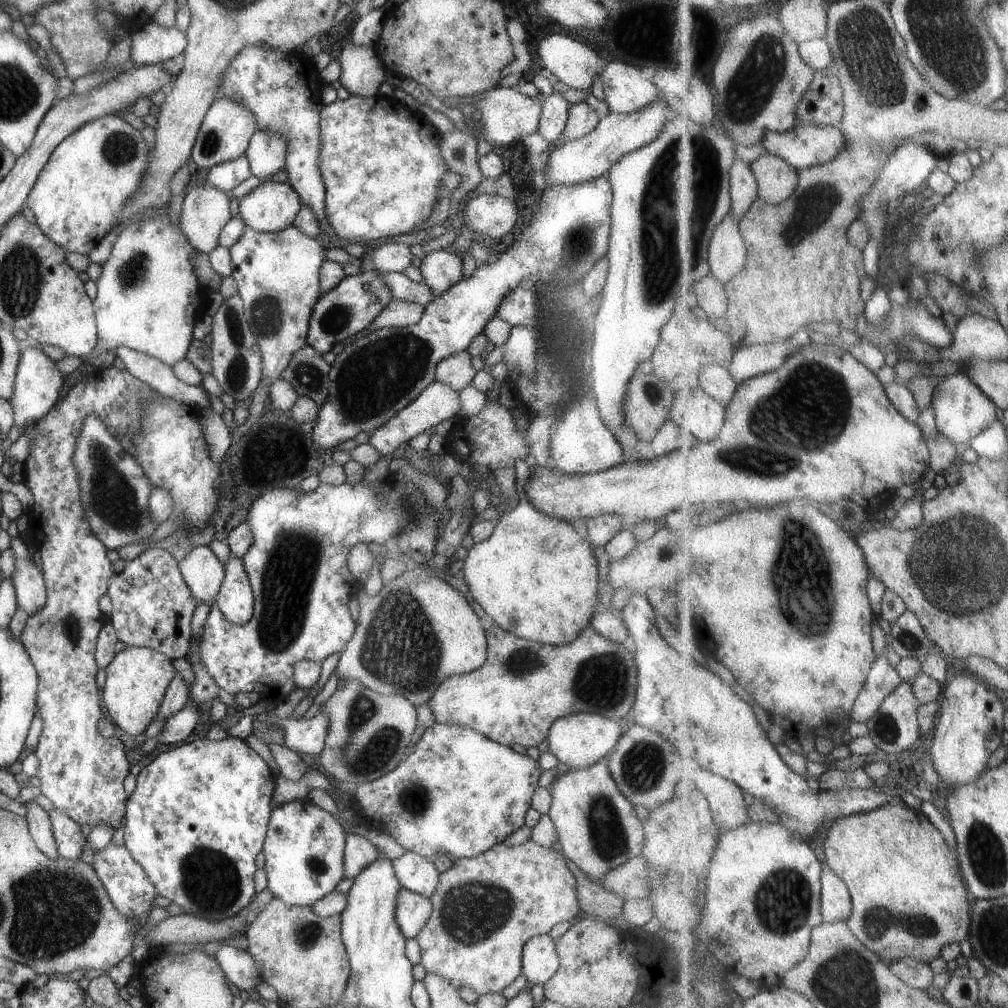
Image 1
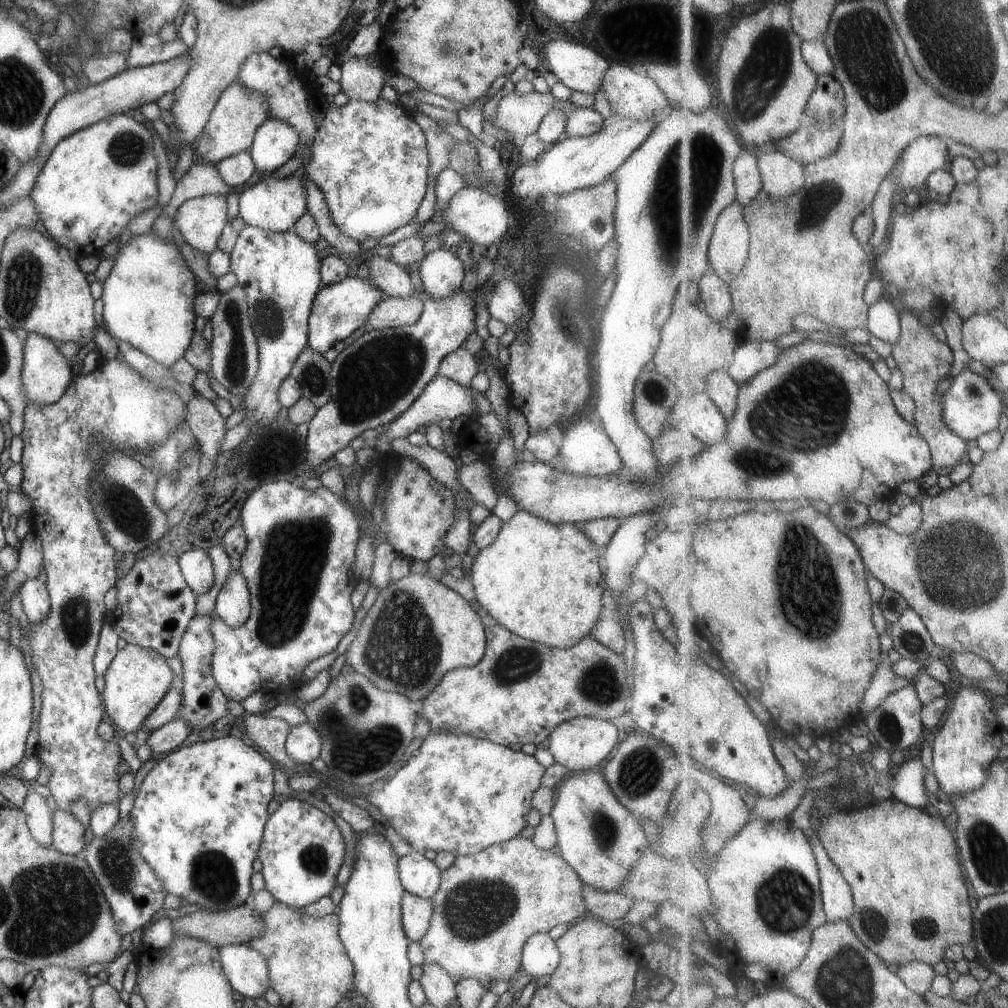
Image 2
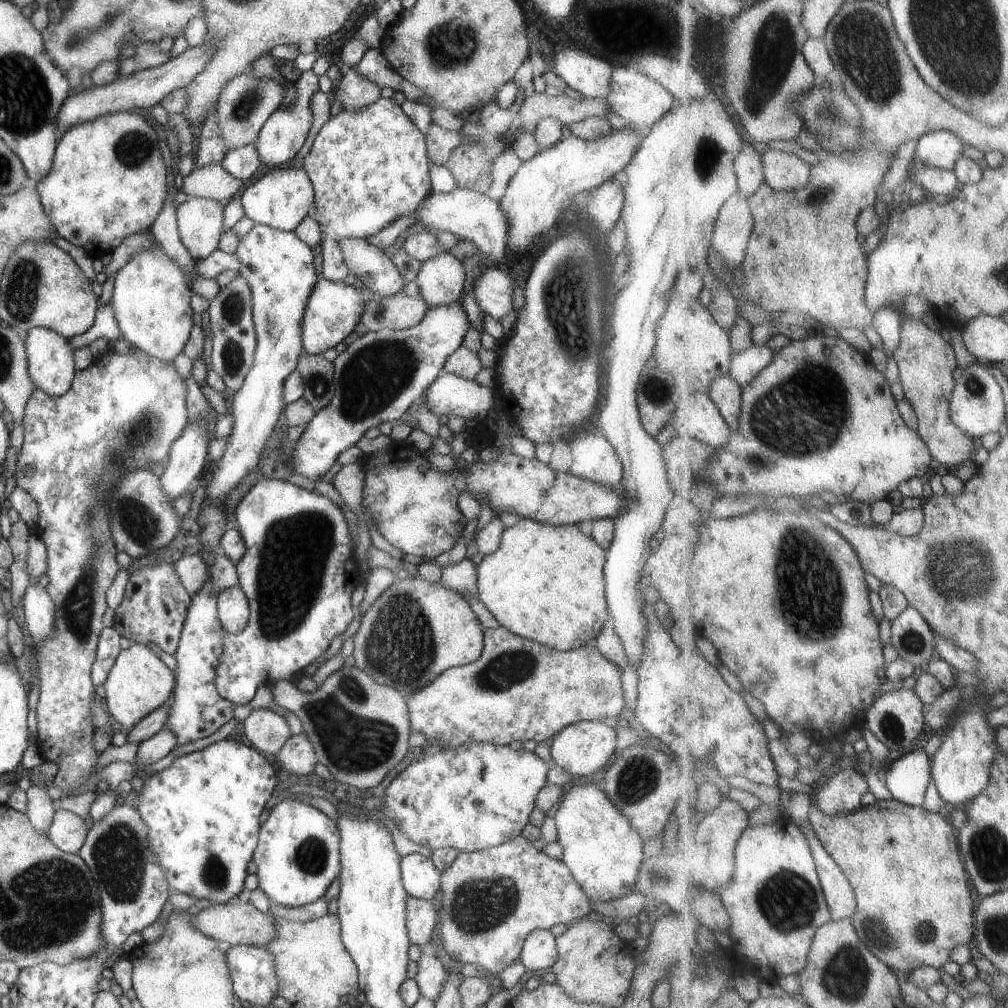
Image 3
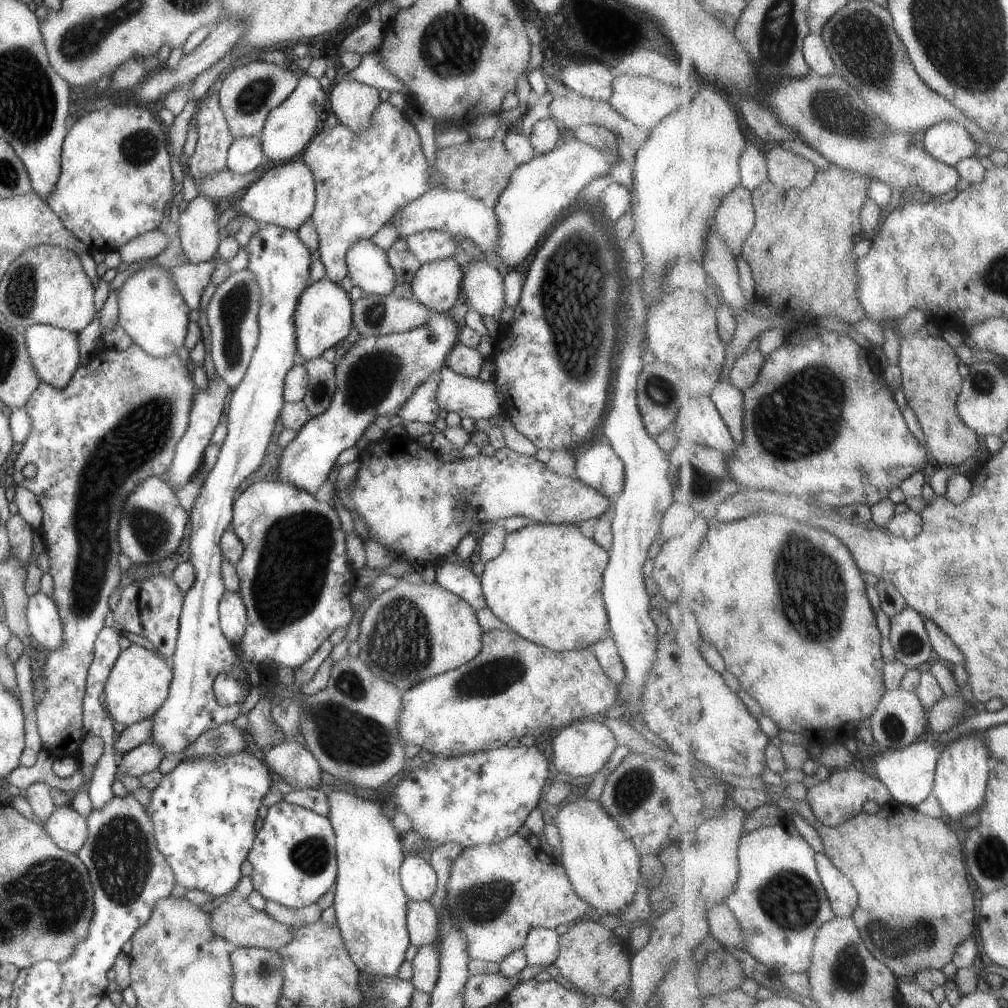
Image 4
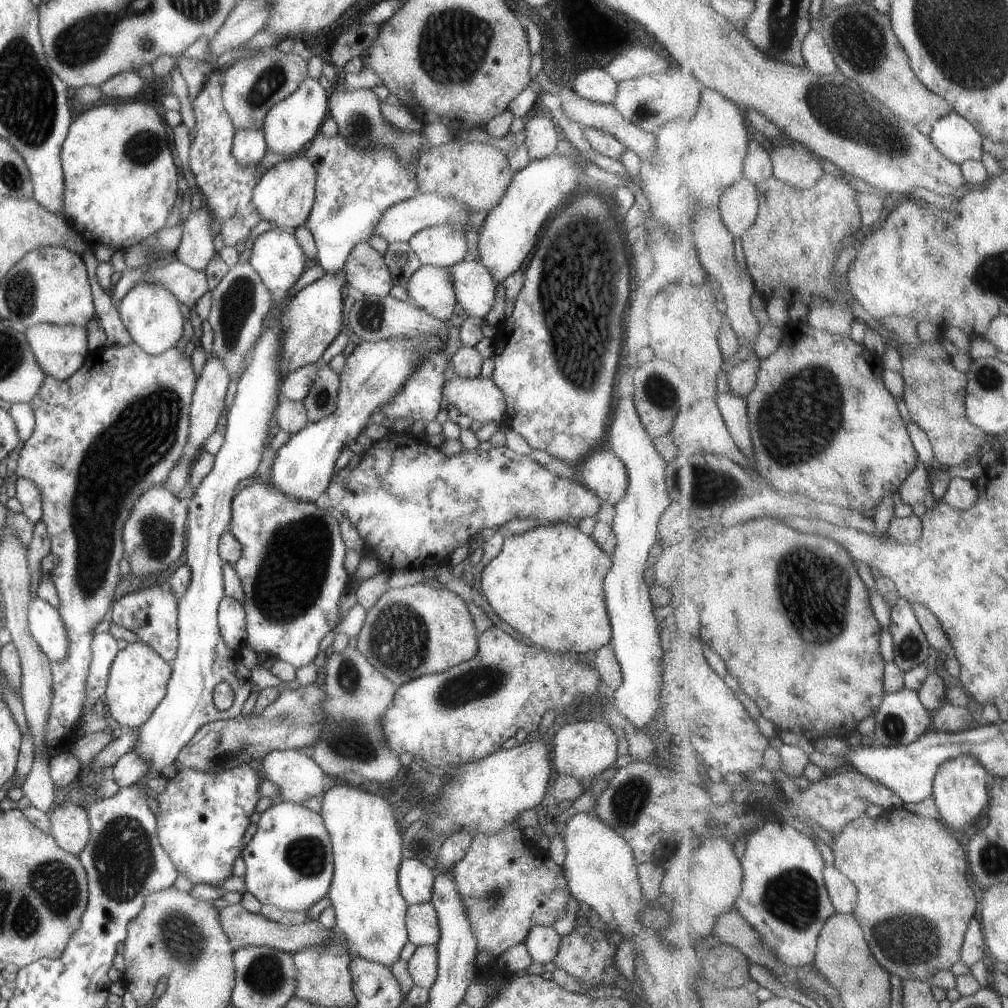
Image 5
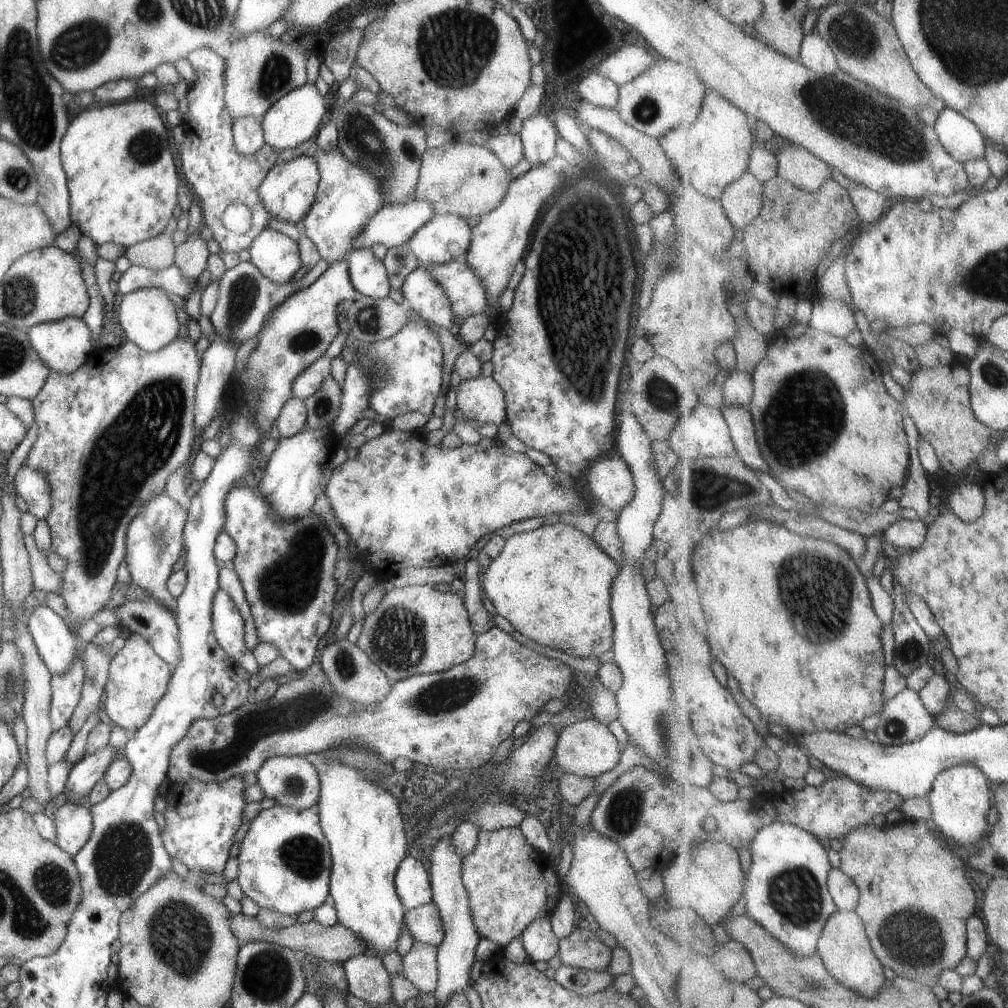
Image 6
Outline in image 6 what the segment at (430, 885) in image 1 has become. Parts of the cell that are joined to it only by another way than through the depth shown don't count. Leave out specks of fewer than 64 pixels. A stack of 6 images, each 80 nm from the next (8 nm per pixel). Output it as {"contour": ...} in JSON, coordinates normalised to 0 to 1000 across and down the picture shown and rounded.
{"contour":[[[403,847],[391,867],[391,880],[401,904],[429,893],[427,871],[420,857]]]}

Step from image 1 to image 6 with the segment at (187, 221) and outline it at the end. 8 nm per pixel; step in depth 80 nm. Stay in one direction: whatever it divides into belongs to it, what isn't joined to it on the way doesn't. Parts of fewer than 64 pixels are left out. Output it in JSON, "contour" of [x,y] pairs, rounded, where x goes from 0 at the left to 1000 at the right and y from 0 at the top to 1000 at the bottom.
{"contour":[[[197,226],[188,231],[185,238],[173,246],[173,262],[188,276],[195,277],[195,274],[204,268],[204,258],[208,253],[203,238],[197,236]]]}

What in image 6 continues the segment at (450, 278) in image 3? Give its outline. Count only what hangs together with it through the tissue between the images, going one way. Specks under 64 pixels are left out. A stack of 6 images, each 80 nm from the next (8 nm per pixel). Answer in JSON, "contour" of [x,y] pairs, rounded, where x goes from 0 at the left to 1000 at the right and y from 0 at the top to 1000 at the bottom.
{"contour":[[[410,267],[401,274],[396,286],[402,303],[416,315],[434,324],[449,328],[446,300],[436,281],[420,267]]]}

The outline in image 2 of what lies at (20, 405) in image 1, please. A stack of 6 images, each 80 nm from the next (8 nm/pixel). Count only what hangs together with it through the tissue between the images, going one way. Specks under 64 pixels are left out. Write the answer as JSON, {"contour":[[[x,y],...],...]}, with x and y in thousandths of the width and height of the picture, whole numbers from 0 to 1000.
{"contour":[[[28,330],[23,340],[23,361],[20,374],[24,387],[25,401],[35,400],[43,403],[54,400],[64,389],[71,376],[68,358],[62,352],[63,348],[60,342],[40,331]]]}

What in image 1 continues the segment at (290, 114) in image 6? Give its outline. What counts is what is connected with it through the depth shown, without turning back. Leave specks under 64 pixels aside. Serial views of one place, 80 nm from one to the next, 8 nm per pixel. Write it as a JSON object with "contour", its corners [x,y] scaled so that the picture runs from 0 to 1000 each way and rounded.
{"contour":[[[255,128],[251,131],[242,151],[248,165],[248,173],[261,180],[281,167],[283,141],[281,134],[271,130]]]}

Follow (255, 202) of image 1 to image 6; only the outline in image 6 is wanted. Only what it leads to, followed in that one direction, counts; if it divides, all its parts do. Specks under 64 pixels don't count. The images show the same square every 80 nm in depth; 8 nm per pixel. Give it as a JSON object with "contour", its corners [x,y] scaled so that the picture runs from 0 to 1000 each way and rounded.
{"contour":[[[309,152],[291,156],[285,161],[272,163],[257,182],[258,200],[261,201],[264,209],[270,212],[270,216],[283,218],[286,221],[291,220],[297,224],[311,200],[316,178],[315,160],[311,157]]]}

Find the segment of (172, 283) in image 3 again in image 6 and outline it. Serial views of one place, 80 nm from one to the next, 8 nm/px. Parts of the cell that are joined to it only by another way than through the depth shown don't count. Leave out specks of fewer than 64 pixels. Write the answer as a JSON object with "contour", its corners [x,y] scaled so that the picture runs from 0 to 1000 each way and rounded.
{"contour":[[[142,285],[121,293],[115,313],[126,338],[130,338],[143,348],[154,349],[178,333],[174,305],[164,289],[154,285]]]}

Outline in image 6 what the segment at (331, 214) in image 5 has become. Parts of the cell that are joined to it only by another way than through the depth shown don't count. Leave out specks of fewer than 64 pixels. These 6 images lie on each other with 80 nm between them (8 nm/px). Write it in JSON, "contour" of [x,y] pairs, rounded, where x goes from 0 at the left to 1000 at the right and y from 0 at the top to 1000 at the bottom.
{"contour":[[[313,143],[308,151],[311,157],[315,160],[316,181],[312,192],[311,200],[306,206],[305,212],[297,222],[298,230],[303,231],[305,236],[313,243],[317,256],[325,260],[325,264],[332,262],[334,259],[342,258],[346,251],[347,240],[359,229],[364,223],[367,214],[379,202],[379,180],[369,174],[360,166],[350,163],[338,153],[335,145],[329,150],[322,151],[316,148]]]}

